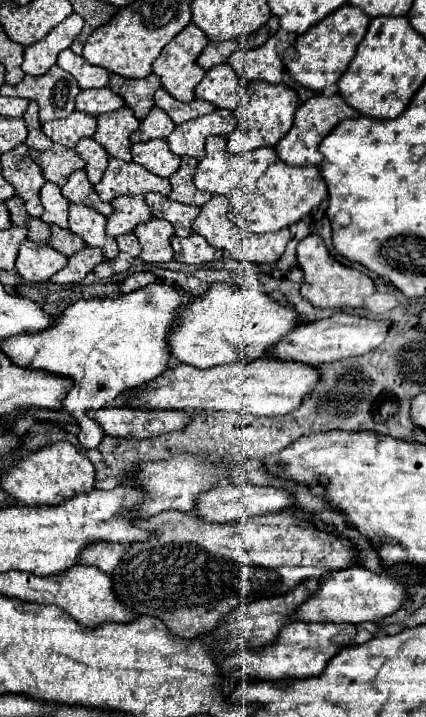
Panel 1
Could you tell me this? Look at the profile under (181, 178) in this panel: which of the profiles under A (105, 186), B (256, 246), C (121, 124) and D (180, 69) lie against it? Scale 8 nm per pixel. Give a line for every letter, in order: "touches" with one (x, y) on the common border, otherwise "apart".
A: touches (170, 187)
B: touches (207, 202)
C: apart
D: apart

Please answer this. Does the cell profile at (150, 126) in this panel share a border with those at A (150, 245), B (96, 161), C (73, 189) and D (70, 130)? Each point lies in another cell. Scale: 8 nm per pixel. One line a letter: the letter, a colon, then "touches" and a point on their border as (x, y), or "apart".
A: apart
B: apart
C: apart
D: apart

